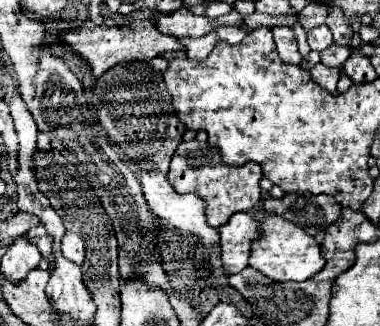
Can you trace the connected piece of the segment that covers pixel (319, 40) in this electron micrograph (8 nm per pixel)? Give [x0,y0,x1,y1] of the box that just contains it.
[307,24,333,52]

